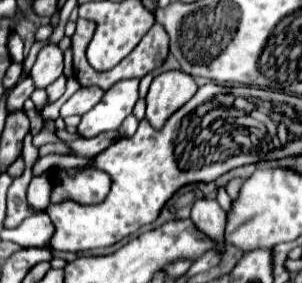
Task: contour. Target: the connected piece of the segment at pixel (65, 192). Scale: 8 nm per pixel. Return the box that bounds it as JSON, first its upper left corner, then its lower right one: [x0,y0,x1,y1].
[52,169,110,203]

